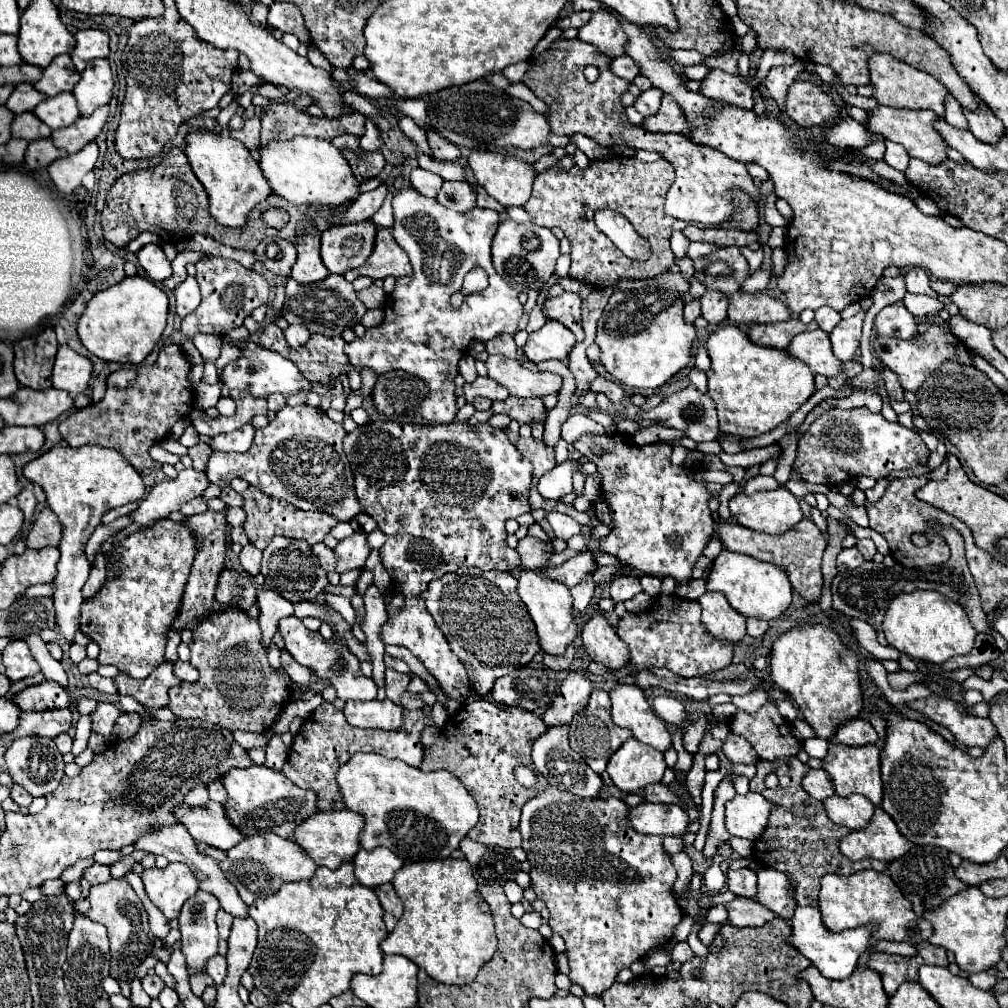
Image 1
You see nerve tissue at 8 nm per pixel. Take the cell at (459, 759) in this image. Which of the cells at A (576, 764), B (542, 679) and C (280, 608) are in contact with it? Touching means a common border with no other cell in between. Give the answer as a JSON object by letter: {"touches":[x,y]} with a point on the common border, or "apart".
{"A":{"touches":[532,747]},"B":{"touches":[513,706]},"C":"apart"}

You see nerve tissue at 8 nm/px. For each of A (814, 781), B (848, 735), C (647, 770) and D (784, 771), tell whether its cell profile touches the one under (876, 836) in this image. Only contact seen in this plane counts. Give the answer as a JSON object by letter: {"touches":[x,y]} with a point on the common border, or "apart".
{"A":"apart","B":"apart","C":"apart","D":{"touches":[856,860]}}

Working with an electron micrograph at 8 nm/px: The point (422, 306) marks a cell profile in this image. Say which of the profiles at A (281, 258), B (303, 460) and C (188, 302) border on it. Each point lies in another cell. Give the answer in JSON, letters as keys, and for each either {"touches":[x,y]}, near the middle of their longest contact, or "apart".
{"A":"apart","B":"apart","C":"apart"}

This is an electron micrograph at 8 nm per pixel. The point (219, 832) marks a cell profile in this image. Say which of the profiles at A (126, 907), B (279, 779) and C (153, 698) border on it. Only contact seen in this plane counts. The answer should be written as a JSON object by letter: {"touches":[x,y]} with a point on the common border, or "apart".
{"A":"apart","B":{"touches":[230,822]},"C":"apart"}

